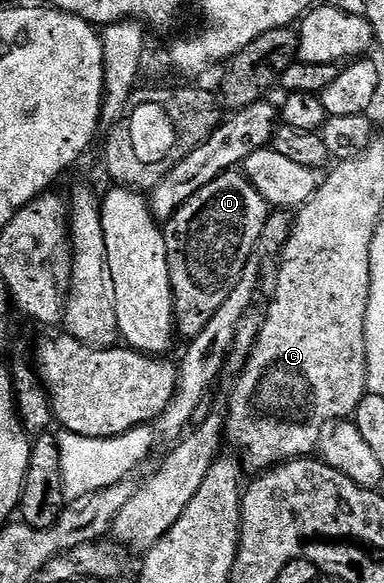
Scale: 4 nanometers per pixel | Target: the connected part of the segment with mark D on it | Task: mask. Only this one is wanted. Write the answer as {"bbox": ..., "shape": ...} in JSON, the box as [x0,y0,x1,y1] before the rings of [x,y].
{"bbox":[164,168,270,339],"shape":[[[234,168],[211,180],[207,188],[195,192],[195,196],[164,223],[173,289],[173,321],[182,339],[199,336],[199,332],[207,328],[207,320],[223,308],[223,300],[231,296],[231,288],[239,284],[243,268],[253,254],[270,213],[269,203],[255,192],[244,173]]]}

